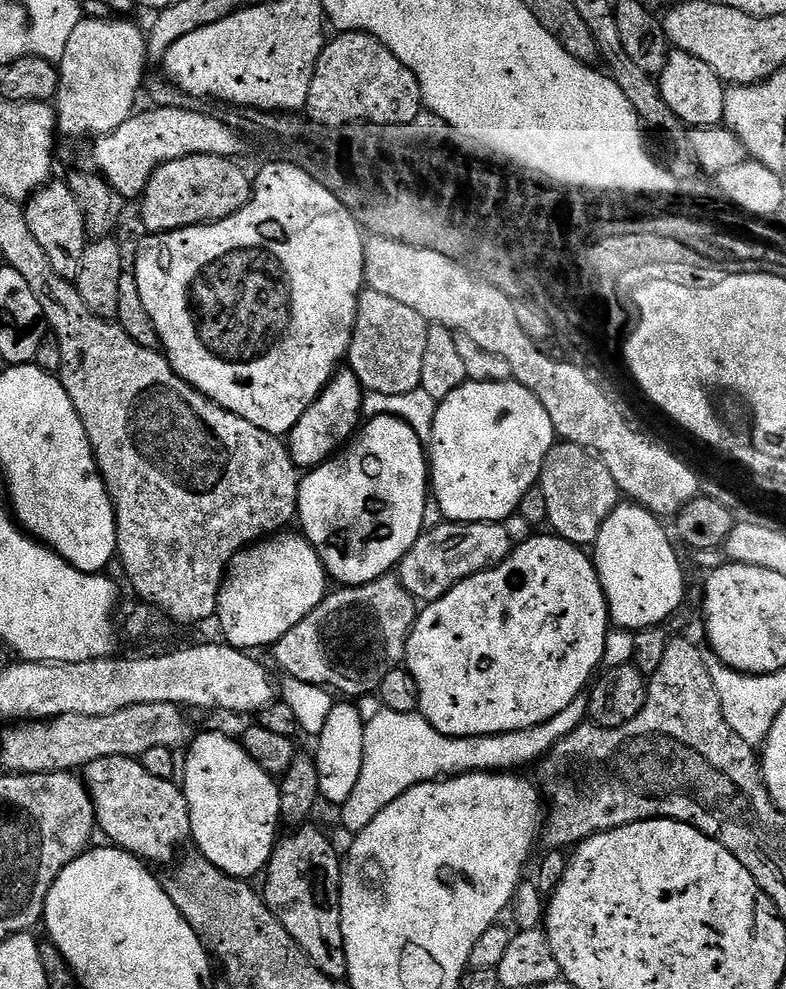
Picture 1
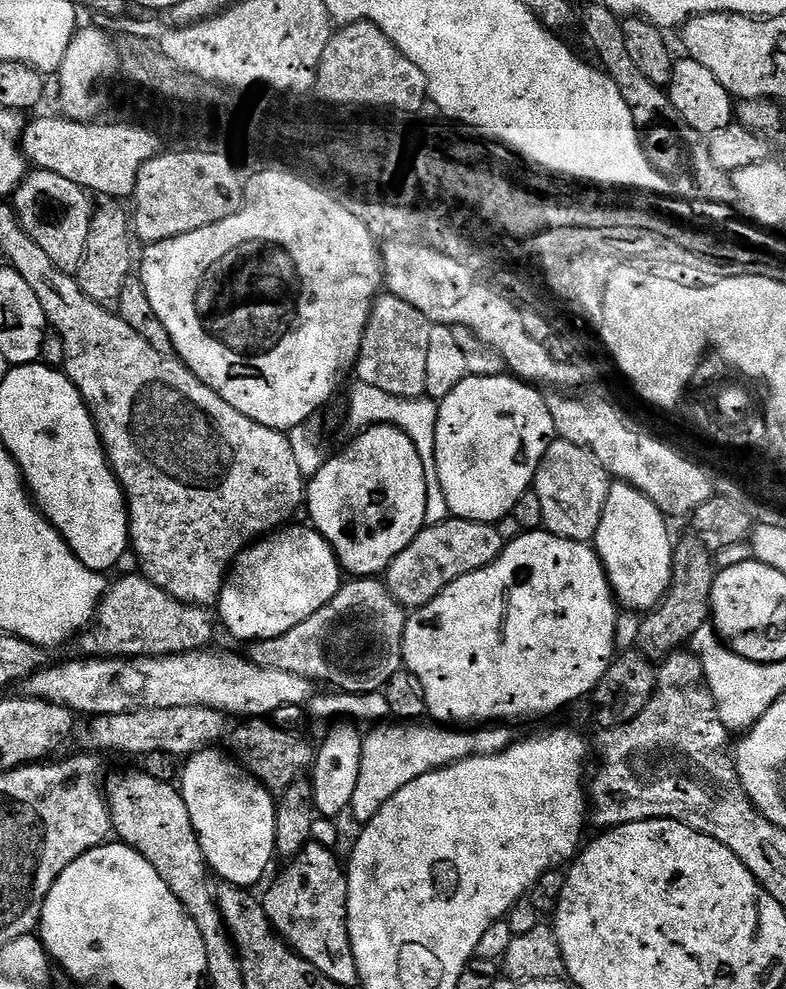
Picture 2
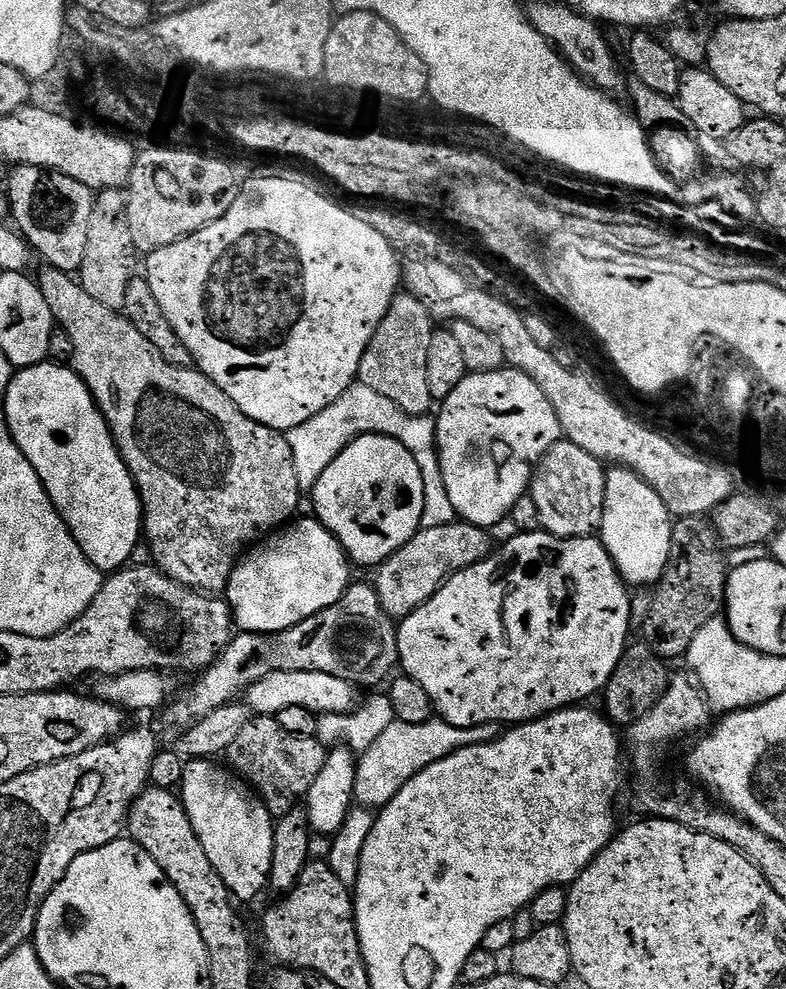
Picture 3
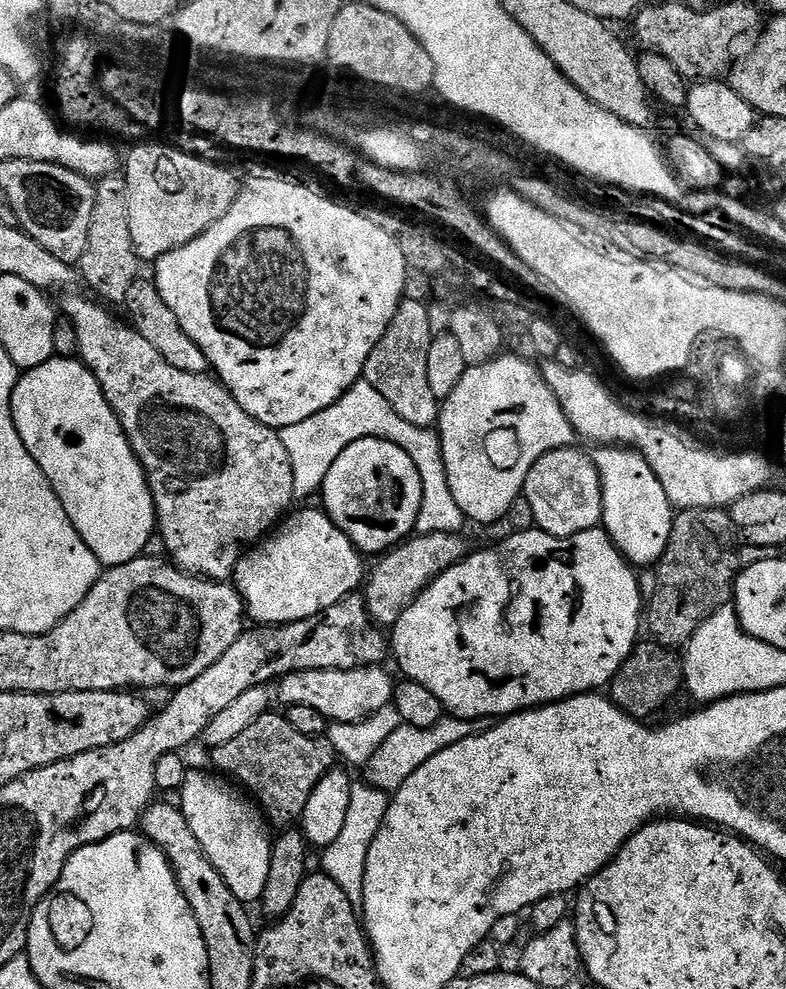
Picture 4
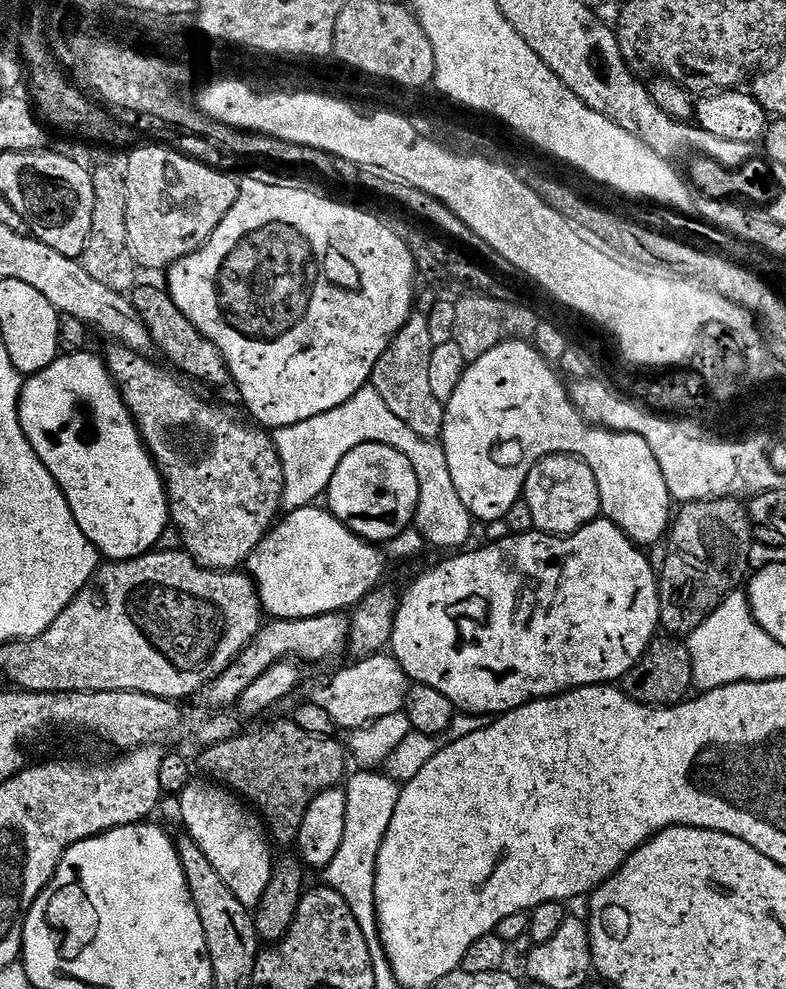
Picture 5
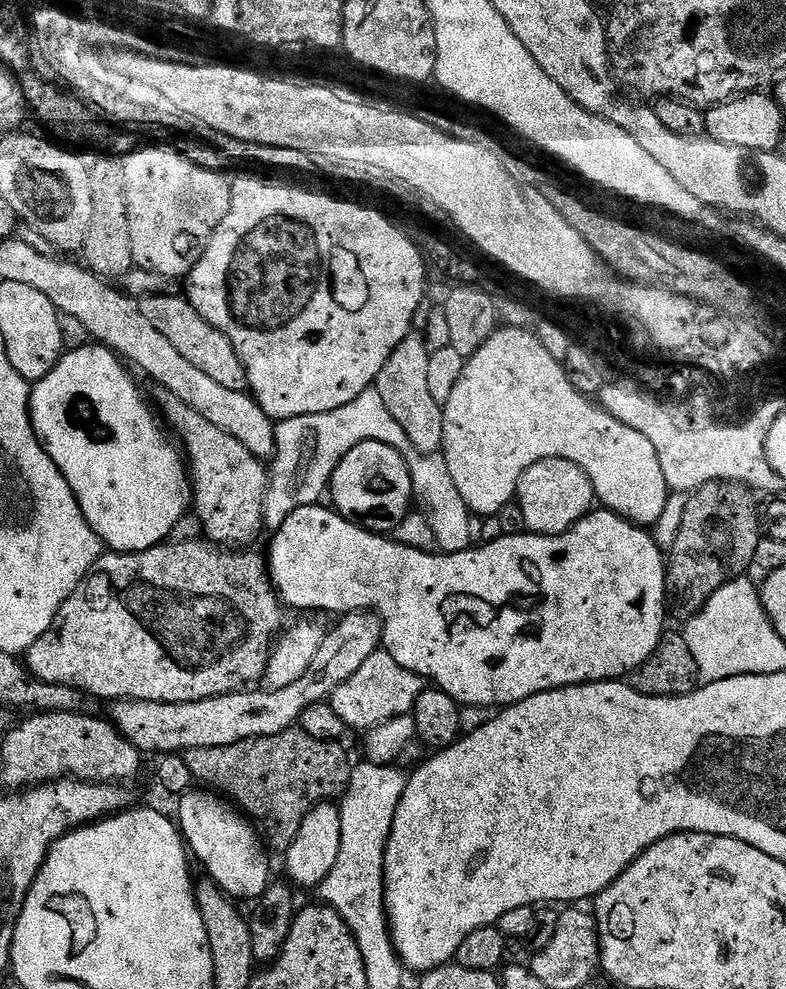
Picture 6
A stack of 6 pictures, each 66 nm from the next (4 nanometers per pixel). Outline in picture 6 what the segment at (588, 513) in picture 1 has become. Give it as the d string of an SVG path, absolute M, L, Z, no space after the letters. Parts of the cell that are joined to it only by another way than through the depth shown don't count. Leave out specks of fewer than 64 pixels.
M546 458L526 474L522 474L516 491L522 514L526 518L528 532L537 536L560 536L569 532L594 508L594 493L590 478L574 462L562 458Z

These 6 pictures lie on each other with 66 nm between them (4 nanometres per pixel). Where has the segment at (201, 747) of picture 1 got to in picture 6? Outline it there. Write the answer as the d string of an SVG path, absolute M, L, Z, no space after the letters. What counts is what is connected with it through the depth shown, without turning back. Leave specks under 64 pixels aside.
M189 790L178 800L180 804L178 827L184 837L185 845L190 849L191 855L195 859L197 856L201 866L208 871L205 872L207 879L221 888L227 896L237 901L259 900L270 883L267 856L269 853L259 831L247 815L233 807L227 799L208 790L196 791Z

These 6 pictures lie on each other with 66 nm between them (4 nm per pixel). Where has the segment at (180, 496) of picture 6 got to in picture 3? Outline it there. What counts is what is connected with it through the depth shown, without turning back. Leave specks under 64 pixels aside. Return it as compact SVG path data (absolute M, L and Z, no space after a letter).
M45 362L35 364L29 368L21 368L13 375L11 382L8 383L6 398L2 402L2 411L6 414L8 429L18 446L18 450L22 450L22 454L28 459L30 466L34 466L38 478L42 478L42 486L46 490L46 494L50 496L50 502L54 504L58 514L66 522L66 526L72 532L72 536L78 542L78 546L82 546L82 554L86 554L88 561L102 574L111 574L125 567L131 561L128 559L136 552L136 543L141 543L142 540L144 508L140 505L140 495L136 490L136 483L123 458L120 457L120 451L114 442L112 432L108 428L106 418L100 413L100 408L96 405L95 398L90 394L86 382L82 382L79 374L64 362Z

